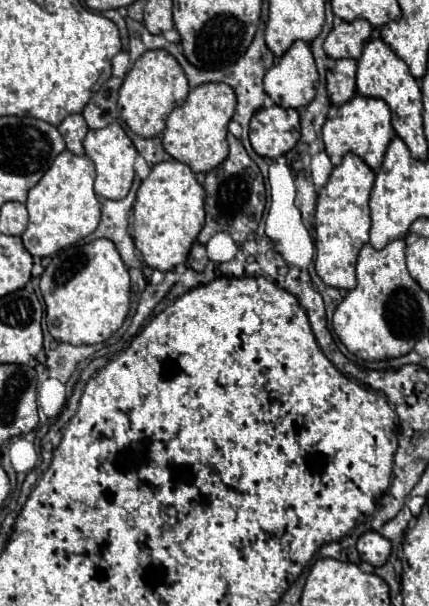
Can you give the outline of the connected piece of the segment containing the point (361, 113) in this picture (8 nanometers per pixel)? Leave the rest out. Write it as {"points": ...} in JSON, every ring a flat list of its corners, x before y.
{"points":[[355,95,349,103,341,105,337,109,335,119,327,119,323,125,323,141,325,141,325,153,329,155,333,165,339,165,343,161,345,153,359,155,371,171,379,171,383,163,383,155,387,151,387,145,395,137,395,131,391,127,391,111,389,105,383,99,371,99]]}

